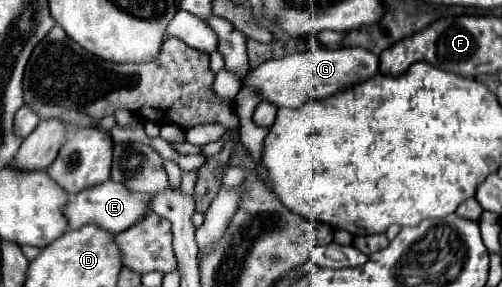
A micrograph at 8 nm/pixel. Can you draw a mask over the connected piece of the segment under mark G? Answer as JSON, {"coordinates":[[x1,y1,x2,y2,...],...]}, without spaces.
{"coordinates":[[316,47,304,53,286,55,282,59,270,59,256,69,250,69,244,77,244,85,252,91,258,91,262,101,270,101,276,107,298,109,310,99,322,99,334,95,350,85,362,83,374,75,378,75,378,55,362,47,340,47,326,49]]}

